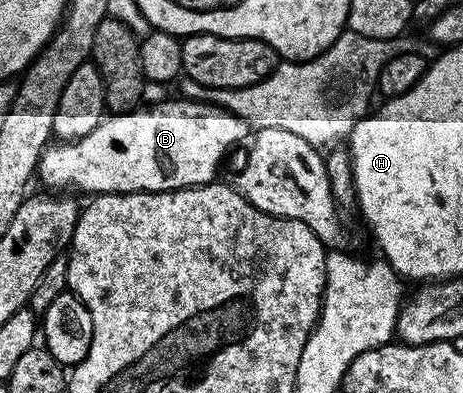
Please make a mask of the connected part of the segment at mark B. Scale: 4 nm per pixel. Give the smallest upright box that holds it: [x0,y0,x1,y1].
[36,99,249,195]

